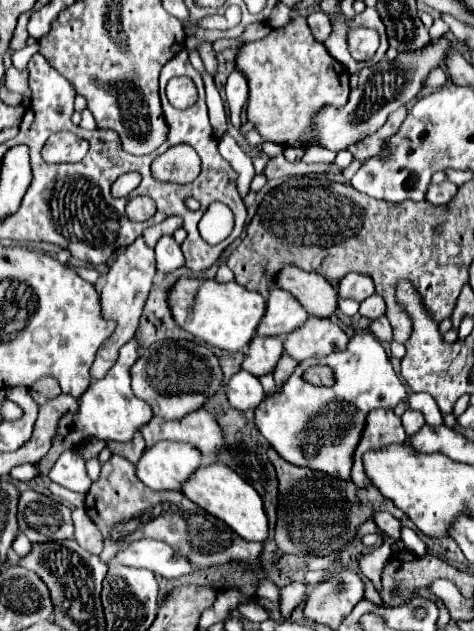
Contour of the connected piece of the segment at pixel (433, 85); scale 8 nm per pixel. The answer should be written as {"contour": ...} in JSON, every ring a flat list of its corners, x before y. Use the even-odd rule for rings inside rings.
{"contour":[[441,67,433,69,425,81,425,88,411,101,411,108,419,98,441,89,446,83,447,78,446,71]]}

